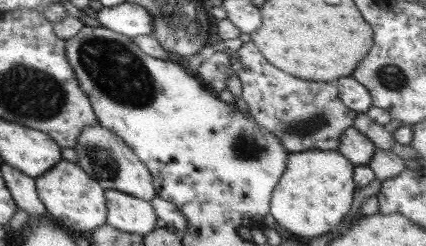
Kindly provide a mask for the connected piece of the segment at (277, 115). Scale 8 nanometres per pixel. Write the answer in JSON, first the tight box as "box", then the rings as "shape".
{"box":[236,42,357,153],"shape":[[[252,42],[243,43],[236,54],[242,64],[242,69],[237,71],[241,80],[241,98],[248,104],[249,114],[262,128],[278,137],[289,153],[338,150],[342,133],[353,126],[357,113],[341,101],[337,81],[322,83],[284,74],[268,64]]]}

